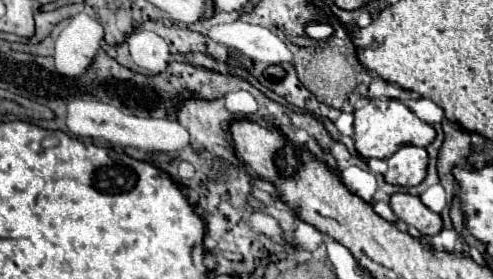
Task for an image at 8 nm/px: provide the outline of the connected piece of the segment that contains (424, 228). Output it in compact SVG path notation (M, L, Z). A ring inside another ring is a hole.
M396 193L390 199L390 207L400 221L418 229L420 235L436 235L442 229L442 217L430 211L416 195Z

